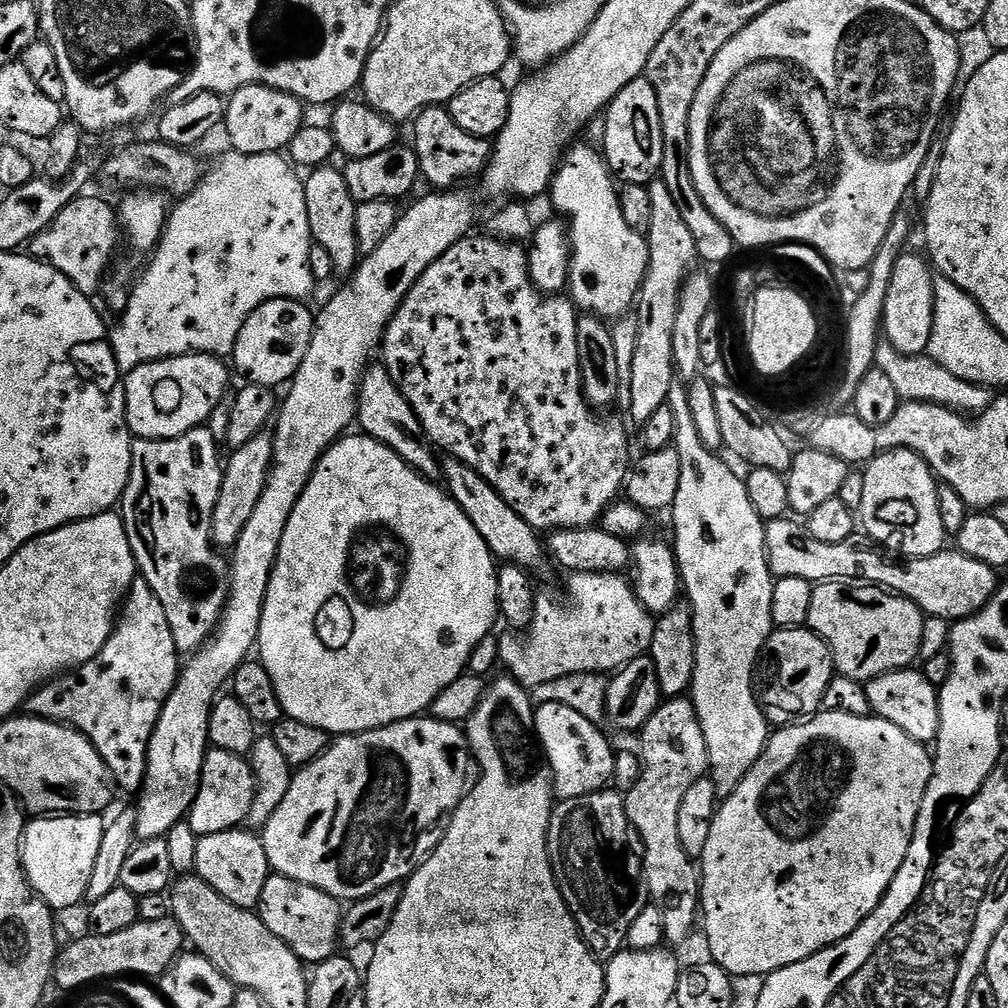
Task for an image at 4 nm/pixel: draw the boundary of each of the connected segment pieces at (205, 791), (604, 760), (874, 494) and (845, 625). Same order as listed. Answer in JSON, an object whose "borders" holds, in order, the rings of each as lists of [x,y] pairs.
{"borders":[[[[212,748],[204,759],[204,777],[200,792],[194,798],[186,824],[192,827],[193,837],[199,838],[241,827],[250,814],[256,793],[256,774],[245,757],[236,756],[221,748]]],[[[550,702],[536,708],[536,731],[534,733],[542,755],[548,762],[552,778],[552,792],[557,801],[582,798],[591,792],[609,787],[608,779],[616,772],[617,753],[613,741],[600,733],[592,724],[570,706]]],[[[909,448],[884,452],[868,461],[863,474],[858,520],[881,549],[914,560],[945,551],[946,533],[942,526],[942,510],[938,510],[938,481],[932,475],[932,467],[917,452]]],[[[829,582],[815,585],[810,598],[810,614],[807,627],[815,632],[832,653],[832,662],[839,675],[867,682],[887,672],[898,672],[907,668],[920,655],[923,626],[926,617],[914,602],[894,592],[871,586],[853,586],[848,582]]]]}

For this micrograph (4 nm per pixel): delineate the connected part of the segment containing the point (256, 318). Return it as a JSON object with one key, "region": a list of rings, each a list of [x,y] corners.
{"region":[[[271,300],[246,318],[230,360],[234,368],[236,363],[247,383],[276,390],[279,384],[287,385],[295,376],[298,366],[302,366],[302,358],[306,358],[306,350],[310,350],[314,312],[308,306],[299,300]]]}

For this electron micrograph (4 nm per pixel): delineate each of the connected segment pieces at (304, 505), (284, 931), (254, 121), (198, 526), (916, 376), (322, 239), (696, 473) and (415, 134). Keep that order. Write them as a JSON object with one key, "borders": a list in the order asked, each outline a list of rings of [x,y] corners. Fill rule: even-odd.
{"borders":[[[[348,434],[348,435],[345,435],[345,436],[344,436],[344,437],[343,437],[343,438],[341,438],[341,439],[339,439],[339,440],[337,440],[337,441],[336,441],[336,443],[335,443],[335,444],[333,444],[333,445],[332,445],[332,447],[331,447],[331,448],[329,448],[329,449],[328,449],[328,451],[327,451],[327,452],[325,452],[325,454],[324,454],[324,457],[322,457],[322,459],[320,459],[320,460],[319,460],[319,462],[317,462],[317,463],[316,463],[316,468],[315,468],[315,470],[314,470],[314,471],[312,471],[312,477],[311,477],[311,478],[310,478],[310,482],[309,482],[309,483],[308,483],[308,485],[307,485],[307,486],[306,486],[306,490],[305,490],[305,491],[304,491],[304,493],[303,493],[303,494],[302,494],[302,498],[301,498],[301,499],[300,499],[300,501],[299,501],[299,502],[298,502],[298,506],[294,506],[294,510],[293,510],[293,511],[292,511],[292,517],[290,517],[290,518],[289,518],[289,519],[288,519],[288,525],[287,525],[287,526],[286,526],[286,530],[285,530],[285,531],[284,531],[284,533],[283,533],[283,534],[282,534],[282,542],[281,542],[281,543],[280,543],[280,549],[279,549],[279,550],[278,550],[278,554],[277,554],[277,555],[276,555],[276,564],[275,564],[275,566],[273,566],[273,568],[272,568],[272,577],[271,577],[271,578],[270,578],[270,582],[269,582],[269,583],[268,583],[268,593],[267,593],[267,594],[266,594],[266,598],[265,598],[265,599],[264,599],[264,609],[263,609],[263,610],[262,610],[262,618],[261,618],[261,619],[260,619],[260,638],[259,638],[259,641],[258,641],[258,659],[259,659],[259,661],[260,661],[260,663],[262,663],[262,664],[264,664],[264,665],[265,665],[265,666],[266,666],[266,670],[267,670],[267,671],[268,671],[268,673],[269,673],[269,674],[270,674],[270,678],[271,678],[271,679],[272,679],[272,681],[273,681],[273,682],[274,682],[274,690],[278,690],[278,698],[279,698],[279,699],[280,699],[280,705],[281,705],[281,706],[282,706],[282,707],[283,707],[283,708],[284,708],[284,716],[285,716],[285,717],[287,717],[287,719],[290,719],[290,720],[297,720],[297,721],[298,721],[298,722],[306,722],[306,723],[307,723],[307,724],[309,724],[309,725],[310,725],[310,726],[318,726],[318,727],[319,727],[319,728],[320,728],[320,729],[321,729],[321,730],[323,730],[323,731],[324,731],[324,732],[327,732],[327,733],[329,733],[329,734],[351,734],[351,733],[353,733],[353,732],[370,732],[370,731],[372,731],[372,729],[374,729],[374,728],[382,728],[382,727],[384,727],[384,725],[385,725],[385,724],[397,724],[397,723],[398,723],[398,721],[400,721],[400,720],[410,720],[410,719],[413,719],[413,718],[416,718],[416,717],[419,717],[419,716],[420,716],[420,715],[421,715],[421,714],[424,714],[424,713],[427,713],[427,712],[428,712],[428,711],[429,711],[429,709],[431,709],[431,706],[432,706],[432,704],[433,704],[433,703],[434,703],[434,702],[435,702],[435,701],[436,701],[436,699],[437,699],[437,698],[438,698],[438,694],[442,694],[442,690],[446,690],[446,686],[450,686],[450,685],[451,685],[451,684],[452,684],[452,683],[454,683],[454,681],[456,681],[456,680],[457,680],[457,678],[459,678],[459,677],[460,677],[460,676],[461,676],[461,674],[462,674],[462,673],[463,673],[463,672],[464,672],[464,671],[465,671],[465,669],[467,669],[467,667],[468,667],[468,659],[469,659],[469,658],[470,658],[470,654],[471,654],[471,653],[472,653],[472,651],[473,651],[473,650],[474,650],[474,646],[478,646],[478,642],[482,642],[482,638],[486,638],[486,637],[487,637],[487,636],[488,636],[488,635],[489,635],[489,634],[490,634],[490,633],[491,633],[491,632],[492,632],[492,631],[493,631],[493,629],[492,629],[492,627],[494,627],[494,626],[495,626],[495,624],[496,624],[496,620],[497,620],[497,621],[498,621],[498,613],[499,613],[499,610],[500,610],[500,603],[499,603],[499,602],[498,602],[498,578],[497,578],[497,577],[496,577],[496,574],[497,574],[497,571],[498,571],[498,564],[497,564],[497,561],[496,561],[496,560],[495,560],[495,559],[494,559],[494,557],[493,557],[493,554],[492,554],[492,552],[491,552],[491,550],[490,550],[490,549],[488,549],[488,547],[487,547],[487,546],[486,546],[486,542],[485,542],[485,541],[484,541],[484,539],[483,539],[483,538],[482,538],[482,534],[478,534],[478,530],[474,530],[474,522],[470,522],[470,518],[466,518],[466,514],[465,514],[465,513],[464,513],[464,512],[463,512],[463,510],[462,510],[462,509],[461,509],[461,508],[460,508],[460,507],[458,507],[458,506],[457,506],[457,505],[456,505],[456,503],[454,503],[454,502],[453,502],[453,501],[452,501],[452,497],[451,497],[451,496],[449,496],[449,495],[448,495],[448,493],[447,493],[447,491],[445,491],[445,489],[444,489],[444,488],[443,488],[443,487],[440,487],[440,488],[435,488],[435,486],[434,486],[434,485],[432,485],[432,484],[435,484],[435,483],[433,483],[433,481],[432,481],[432,480],[431,480],[431,479],[428,479],[428,478],[425,478],[425,477],[423,477],[423,476],[421,476],[421,475],[420,475],[420,473],[418,473],[418,472],[416,472],[416,471],[414,471],[414,470],[413,470],[413,469],[412,469],[412,468],[411,468],[411,467],[410,467],[410,465],[409,465],[409,464],[407,464],[407,463],[406,463],[406,462],[402,462],[402,458],[398,458],[398,454],[394,454],[394,450],[390,450],[390,449],[389,449],[389,448],[388,448],[388,447],[386,447],[386,445],[384,445],[384,444],[383,444],[383,443],[382,443],[382,442],[378,442],[378,441],[377,441],[377,440],[374,440],[374,439],[372,439],[372,437],[371,437],[371,436],[365,436],[365,435],[363,435],[363,434],[355,434],[355,435],[356,435],[356,436],[352,436],[352,435],[353,435],[353,434]],[[379,524],[381,524],[381,526],[382,526],[382,527],[384,527],[384,528],[389,528],[389,530],[390,530],[390,531],[392,531],[392,532],[393,532],[393,534],[394,534],[394,535],[396,535],[396,536],[397,536],[397,538],[398,538],[398,539],[400,539],[400,540],[401,540],[401,542],[402,542],[402,543],[404,543],[404,548],[405,548],[405,550],[406,550],[406,551],[408,551],[408,573],[406,573],[406,574],[405,574],[405,576],[404,576],[404,552],[403,552],[403,550],[402,550],[402,549],[400,549],[400,544],[399,544],[399,542],[398,542],[398,541],[396,541],[396,540],[395,540],[395,538],[394,538],[394,537],[392,537],[392,536],[376,536],[376,537],[374,537],[374,538],[373,538],[373,540],[372,540],[372,541],[370,541],[370,542],[369,542],[369,544],[360,544],[360,545],[358,545],[358,546],[357,546],[357,548],[356,548],[356,553],[354,553],[354,554],[353,554],[353,556],[352,556],[352,543],[354,543],[354,542],[355,542],[355,540],[356,540],[356,535],[358,535],[358,534],[359,534],[359,532],[360,532],[360,531],[362,531],[362,530],[363,530],[363,528],[376,528],[376,527],[378,527],[378,526],[379,526]],[[351,556],[352,556],[352,564],[353,564],[353,568],[352,568],[352,584],[353,584],[353,586],[354,586],[354,587],[356,587],[356,592],[357,592],[357,594],[358,594],[358,595],[360,595],[360,596],[361,596],[361,598],[362,598],[362,599],[364,599],[364,600],[373,600],[373,602],[374,602],[374,603],[376,603],[376,604],[380,604],[380,605],[378,605],[378,606],[377,606],[377,608],[375,608],[375,606],[374,606],[374,605],[372,605],[372,604],[363,604],[363,602],[362,602],[362,601],[360,601],[360,600],[359,600],[359,598],[358,598],[358,597],[356,597],[356,592],[355,592],[355,590],[354,590],[354,589],[352,589],[352,584],[351,584],[351,582],[350,582],[350,581],[348,581],[348,559],[350,559],[350,558],[351,558]]],[[[279,874],[269,875],[266,886],[262,886],[262,898],[258,909],[260,921],[280,939],[285,946],[293,952],[305,965],[315,966],[324,960],[337,955],[340,944],[340,921],[342,919],[342,904],[330,894],[326,894],[317,888],[311,888],[300,884]]],[[[251,84],[227,97],[223,131],[228,131],[231,147],[242,154],[283,153],[305,123],[305,105],[290,94]]],[[[206,426],[203,428],[195,428],[173,440],[133,439],[132,469],[130,470],[128,485],[122,497],[122,515],[124,517],[124,525],[126,526],[126,534],[130,538],[132,553],[136,559],[136,567],[139,575],[154,590],[154,594],[158,594],[158,602],[162,602],[162,610],[166,610],[166,622],[170,622],[170,630],[174,634],[176,651],[180,654],[184,654],[184,652],[188,652],[187,654],[195,654],[212,639],[212,634],[216,631],[216,627],[220,625],[220,618],[223,616],[224,608],[228,604],[230,564],[225,557],[224,560],[220,557],[223,555],[217,551],[212,543],[212,515],[214,514],[214,506],[218,502],[218,494],[220,493],[222,478],[224,477],[222,456],[220,460],[220,452],[216,448],[219,448],[218,441],[213,438],[212,431]]],[[[881,342],[876,351],[875,367],[890,378],[894,390],[898,390],[901,401],[918,404],[937,404],[942,408],[951,408],[953,412],[961,414],[979,414],[985,412],[988,405],[994,400],[993,393],[988,388],[963,381],[944,369],[927,354],[923,356],[901,356],[894,346]]],[[[314,167],[307,173],[304,180],[306,214],[310,214],[310,234],[314,243],[330,254],[330,262],[334,262],[337,273],[351,274],[362,259],[354,230],[357,203],[346,186],[343,171],[339,167],[330,167]]],[[[677,378],[670,382],[670,394],[666,407],[674,414],[674,447],[680,460],[682,475],[678,482],[678,494],[674,494],[674,502],[670,509],[672,515],[672,528],[676,531],[676,540],[674,539],[674,551],[676,553],[676,564],[680,567],[680,578],[682,581],[683,591],[686,593],[687,603],[690,605],[692,613],[692,629],[696,635],[696,665],[694,666],[694,678],[690,689],[690,699],[692,705],[696,707],[698,718],[702,722],[702,730],[706,734],[706,746],[708,747],[708,766],[710,769],[710,779],[716,788],[717,797],[727,798],[731,796],[733,790],[746,778],[746,774],[758,762],[758,758],[763,754],[765,746],[770,739],[770,721],[764,714],[764,709],[760,707],[757,689],[754,687],[754,677],[758,672],[758,661],[764,650],[764,643],[774,631],[772,623],[772,585],[774,577],[772,568],[768,564],[768,551],[766,550],[766,538],[764,530],[765,521],[760,519],[758,510],[754,510],[750,502],[750,494],[746,494],[746,486],[743,479],[728,469],[726,461],[720,457],[713,449],[702,442],[701,436],[698,435],[698,426],[694,426],[694,413],[690,411],[690,398],[688,397],[689,385],[685,381]]],[[[447,107],[427,108],[416,117],[411,128],[411,143],[420,163],[420,175],[433,184],[433,189],[452,190],[463,185],[460,184],[463,180],[475,181],[488,167],[488,161],[492,158],[493,145],[488,140],[466,134],[466,130],[456,125]]]]}

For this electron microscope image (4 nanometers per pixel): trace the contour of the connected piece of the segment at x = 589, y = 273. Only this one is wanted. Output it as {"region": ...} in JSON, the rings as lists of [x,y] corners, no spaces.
{"region":[[[587,143],[579,144],[569,147],[550,185],[552,204],[561,212],[559,215],[570,229],[572,242],[572,273],[568,276],[570,299],[581,313],[598,316],[605,322],[616,322],[633,311],[634,301],[640,295],[640,287],[644,284],[645,274],[648,273],[648,246],[645,237],[637,236],[634,230],[630,230],[630,226],[626,226],[626,222],[622,222],[619,214],[614,214],[614,177],[608,171],[603,155]]]}

